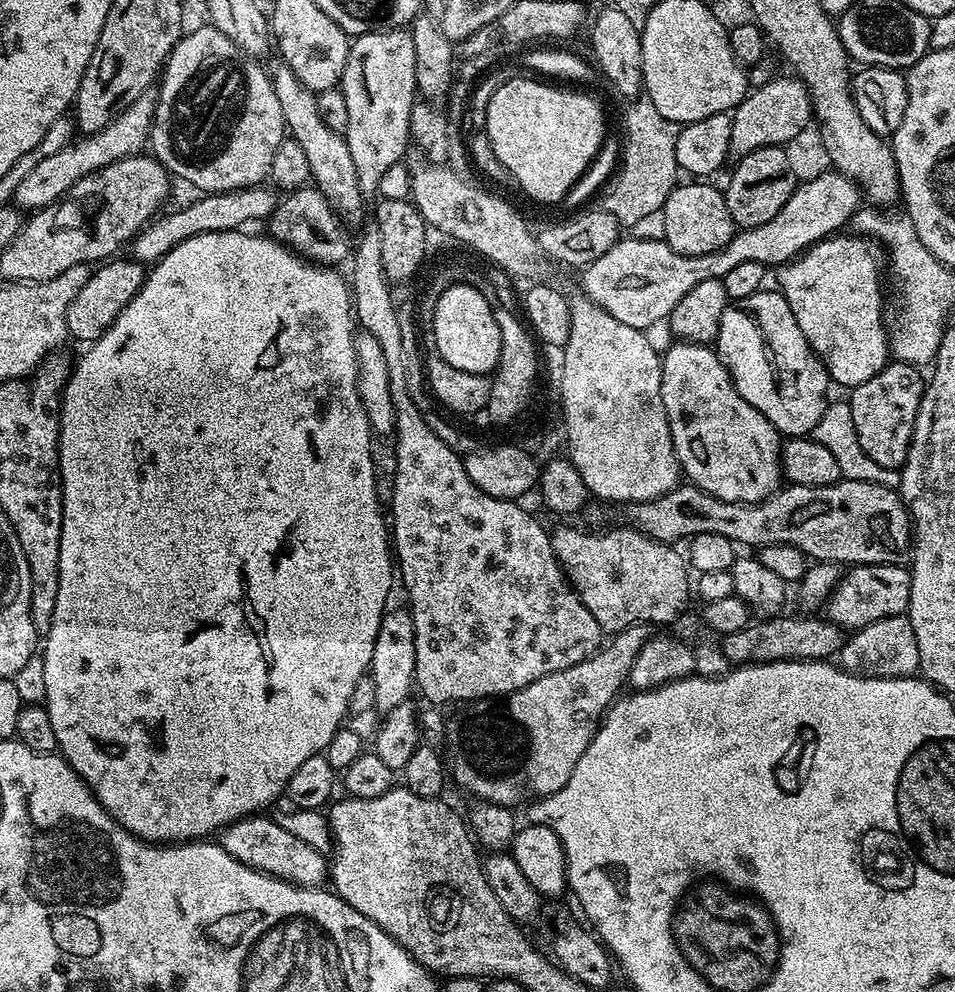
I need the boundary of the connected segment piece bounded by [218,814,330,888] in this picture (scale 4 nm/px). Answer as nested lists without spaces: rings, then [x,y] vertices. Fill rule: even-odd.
[[[257,814],[244,816],[240,820],[230,822],[218,833],[218,843],[230,858],[242,862],[267,876],[284,880],[287,884],[298,884],[302,888],[321,887],[330,876],[330,860],[327,855],[307,842],[294,838],[290,830],[282,830],[271,815]]]

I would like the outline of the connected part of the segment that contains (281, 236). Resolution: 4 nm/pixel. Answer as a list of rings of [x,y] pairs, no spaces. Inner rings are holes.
[[[305,186],[287,193],[268,217],[266,227],[267,235],[273,240],[321,266],[340,266],[344,259],[344,263],[349,259],[354,248],[353,241],[348,241],[349,229],[332,209],[332,203],[315,186]]]

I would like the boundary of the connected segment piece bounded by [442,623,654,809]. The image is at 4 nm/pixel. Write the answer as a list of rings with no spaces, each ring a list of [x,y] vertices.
[[[632,624],[617,632],[607,642],[601,643],[596,653],[578,662],[578,666],[554,670],[554,674],[546,674],[538,678],[538,682],[530,682],[509,692],[499,702],[489,698],[465,703],[459,709],[461,712],[453,720],[447,721],[444,729],[442,748],[446,753],[446,768],[450,773],[451,783],[453,780],[462,791],[476,796],[472,798],[477,801],[485,800],[510,809],[515,809],[516,804],[524,806],[529,801],[562,790],[570,774],[574,774],[578,758],[582,758],[586,746],[590,746],[590,742],[596,737],[596,729],[600,727],[610,705],[617,699],[621,691],[619,688],[628,684],[630,666],[638,656],[638,650],[642,650],[644,643],[652,639],[653,635],[653,629],[649,625]]]

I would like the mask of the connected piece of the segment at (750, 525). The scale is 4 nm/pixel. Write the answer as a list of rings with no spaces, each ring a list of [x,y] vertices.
[[[839,479],[826,486],[788,484],[756,504],[739,504],[714,498],[691,482],[681,483],[662,494],[657,500],[642,500],[631,505],[628,512],[631,527],[650,539],[663,542],[687,541],[698,534],[718,534],[737,545],[753,544],[759,550],[767,544],[785,544],[797,547],[813,561],[824,561],[839,566],[857,564],[899,564],[909,559],[912,550],[912,519],[899,491],[874,482]]]

